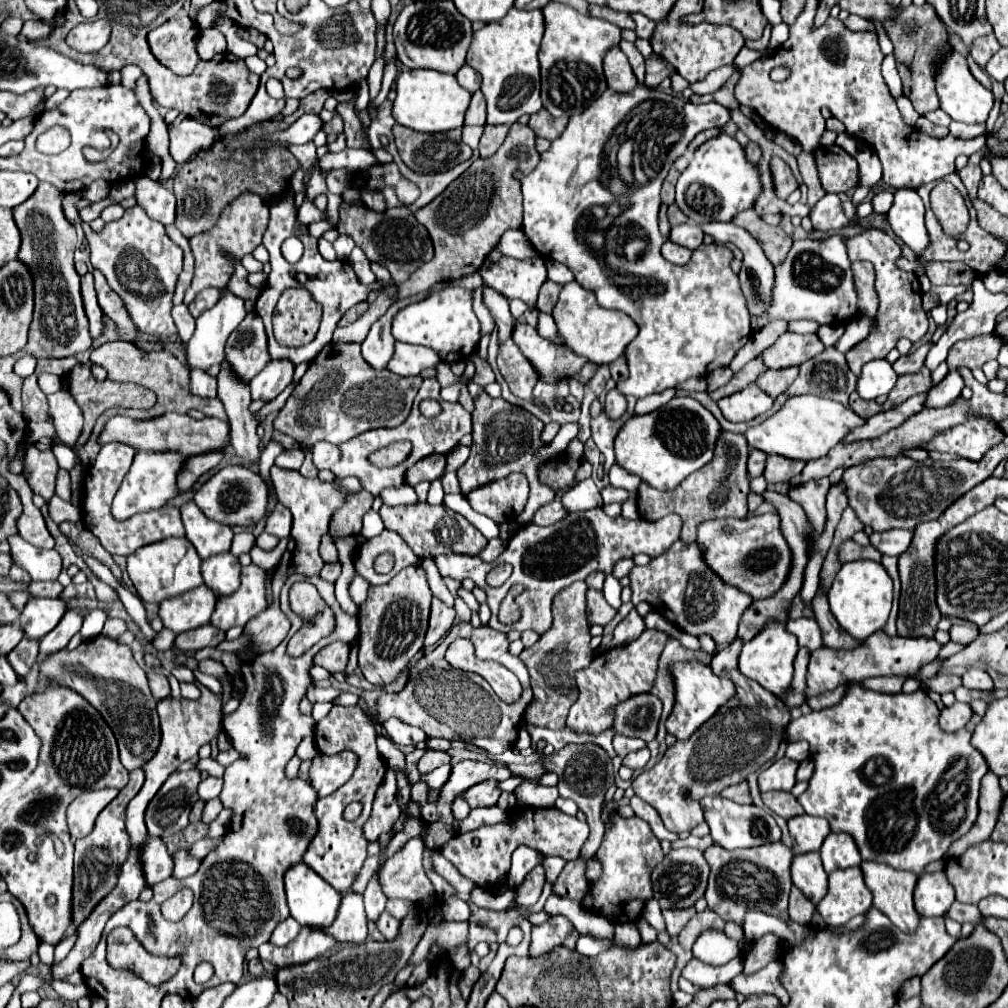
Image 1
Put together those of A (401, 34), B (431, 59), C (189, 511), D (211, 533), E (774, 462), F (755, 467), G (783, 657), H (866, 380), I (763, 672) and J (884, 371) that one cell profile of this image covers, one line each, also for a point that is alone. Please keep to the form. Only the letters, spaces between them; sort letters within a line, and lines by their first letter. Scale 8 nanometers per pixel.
A B
C D
E
F
G I
H J

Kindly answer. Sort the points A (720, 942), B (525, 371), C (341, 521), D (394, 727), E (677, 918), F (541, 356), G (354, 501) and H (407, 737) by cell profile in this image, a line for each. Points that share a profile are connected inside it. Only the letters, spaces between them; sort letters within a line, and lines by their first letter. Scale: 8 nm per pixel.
A
B
C G
D H
E
F

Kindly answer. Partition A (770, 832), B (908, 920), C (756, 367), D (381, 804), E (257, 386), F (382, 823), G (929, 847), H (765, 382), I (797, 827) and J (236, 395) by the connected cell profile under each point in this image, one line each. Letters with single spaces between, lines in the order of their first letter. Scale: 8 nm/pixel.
A
B
C
D F
E
G
H
I
J

